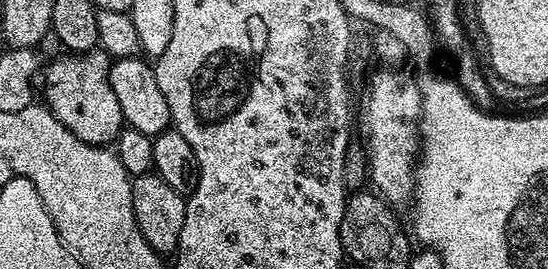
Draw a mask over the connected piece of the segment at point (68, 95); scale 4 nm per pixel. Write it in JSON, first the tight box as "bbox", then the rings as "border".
{"bbox":[42,49,125,145],"border":[[[97,49],[87,53],[68,53],[63,57],[65,59],[54,60],[45,71],[43,68],[42,83],[44,79],[45,99],[43,102],[48,110],[54,113],[54,117],[58,117],[58,121],[62,121],[62,125],[66,125],[66,129],[70,129],[70,133],[74,133],[74,137],[97,145],[115,144],[125,122],[122,117],[122,105],[118,105],[118,97],[114,97],[114,89],[110,85],[109,56]]]}

